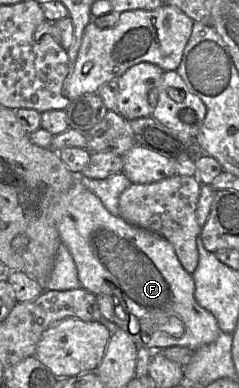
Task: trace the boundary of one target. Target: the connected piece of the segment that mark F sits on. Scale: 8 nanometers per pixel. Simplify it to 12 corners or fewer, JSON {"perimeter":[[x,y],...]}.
{"perimeter":[[79,177],[61,245],[102,317],[151,352],[222,333],[160,235]]}

